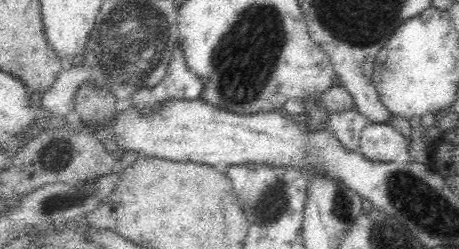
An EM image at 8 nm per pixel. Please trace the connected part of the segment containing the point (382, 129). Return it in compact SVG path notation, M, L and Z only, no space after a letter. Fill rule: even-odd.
M368 123L360 137L359 153L368 160L389 163L404 159L409 143L406 137L387 124Z

